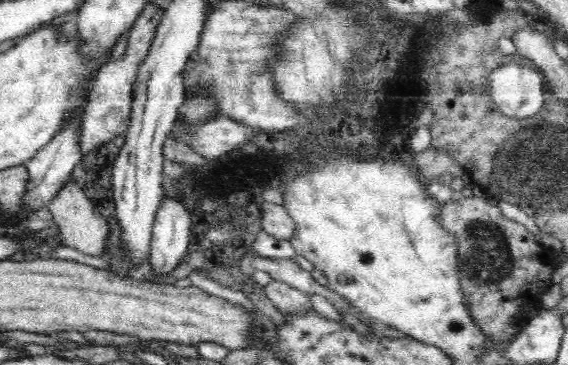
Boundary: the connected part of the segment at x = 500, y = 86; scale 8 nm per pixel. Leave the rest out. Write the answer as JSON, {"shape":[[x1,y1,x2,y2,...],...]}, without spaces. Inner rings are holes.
{"shape":[[504,64,492,70,489,91,495,106,512,118,536,115,544,105,543,86,537,72,520,64]]}

